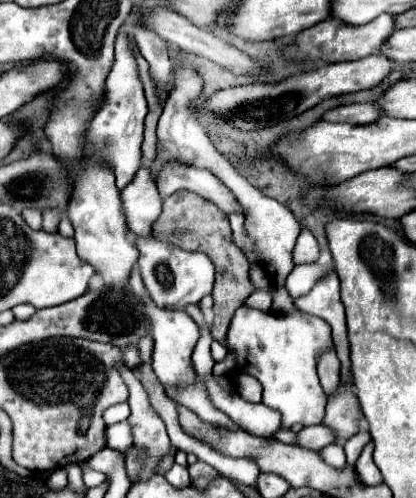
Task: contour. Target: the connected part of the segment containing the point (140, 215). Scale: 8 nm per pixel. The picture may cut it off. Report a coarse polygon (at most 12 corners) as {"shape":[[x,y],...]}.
{"shape":[[147,167],[121,191],[129,231],[151,237],[161,215],[159,197]]}

